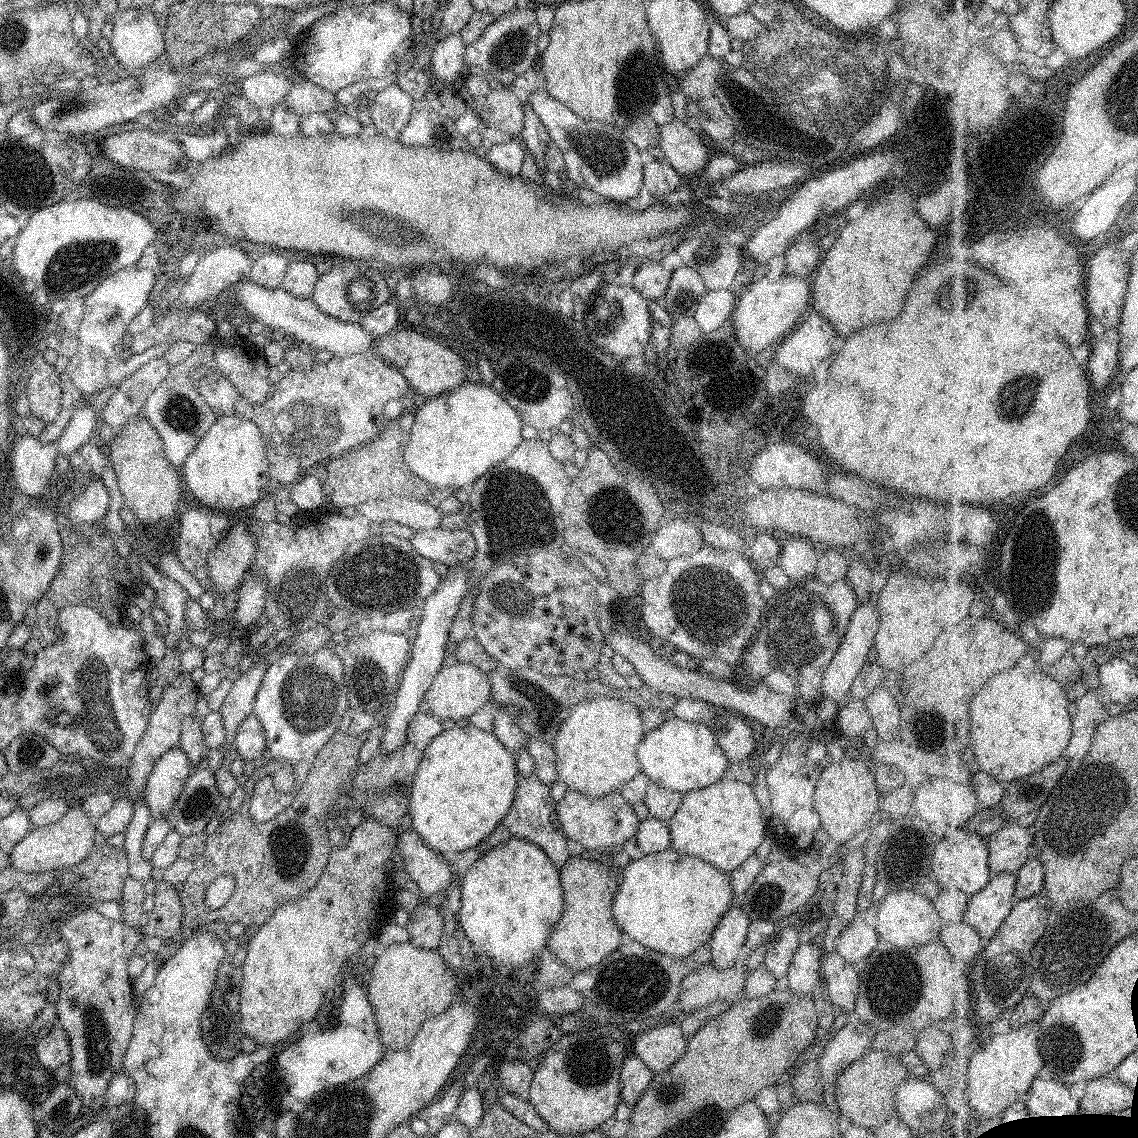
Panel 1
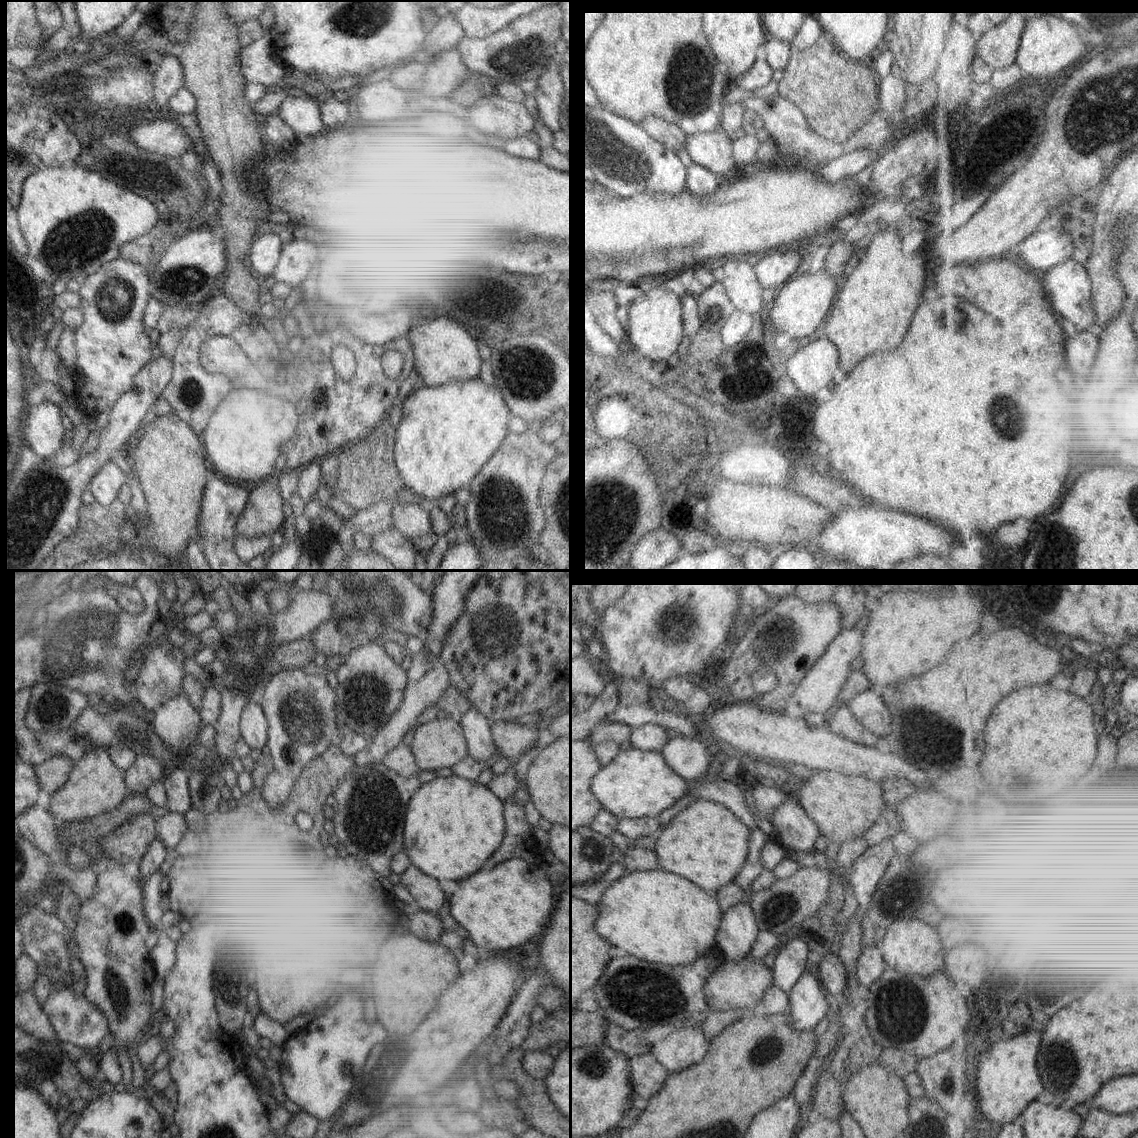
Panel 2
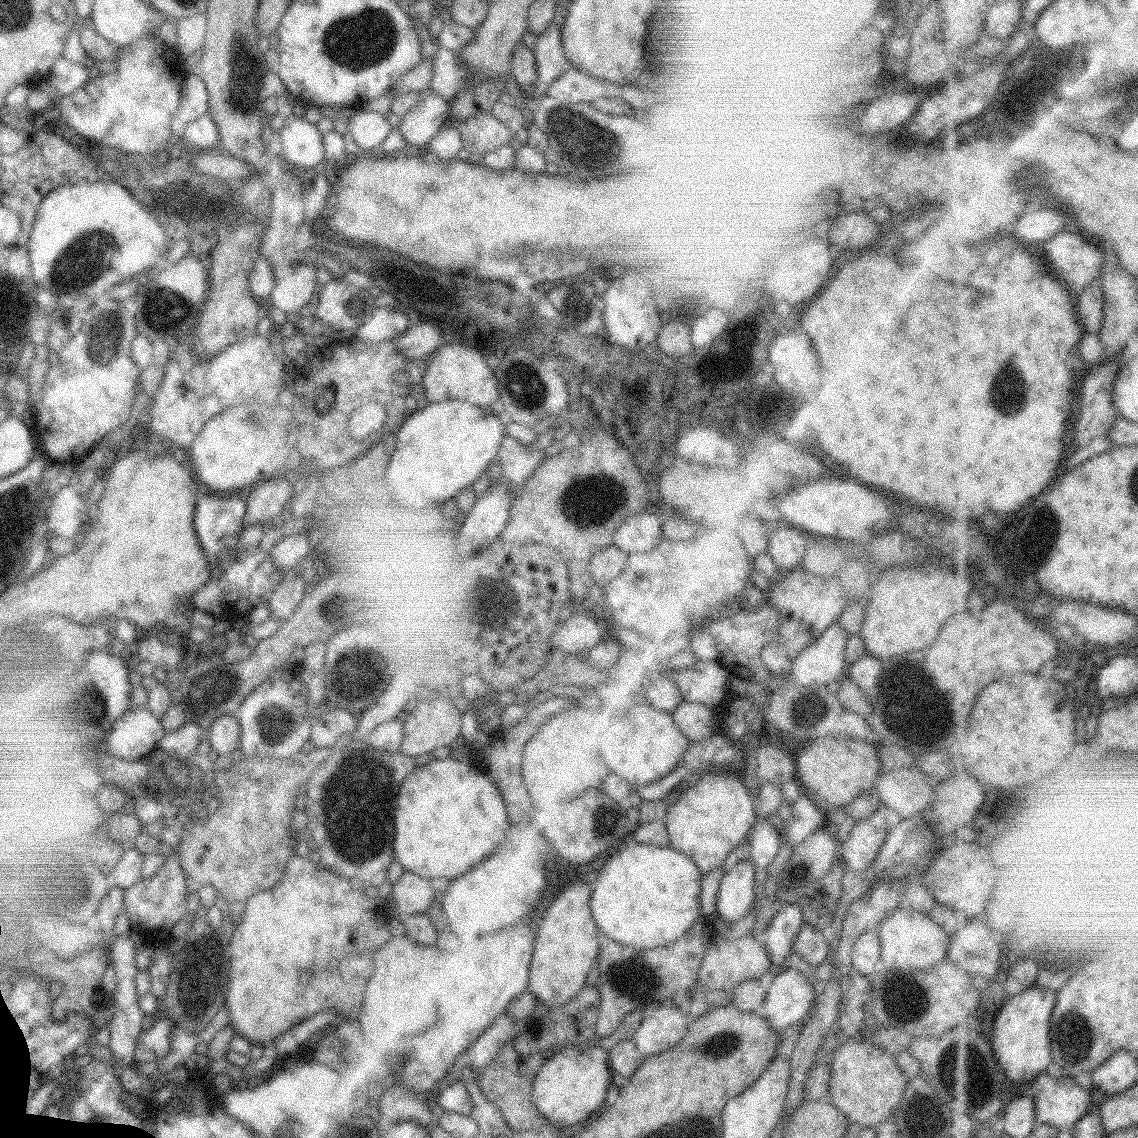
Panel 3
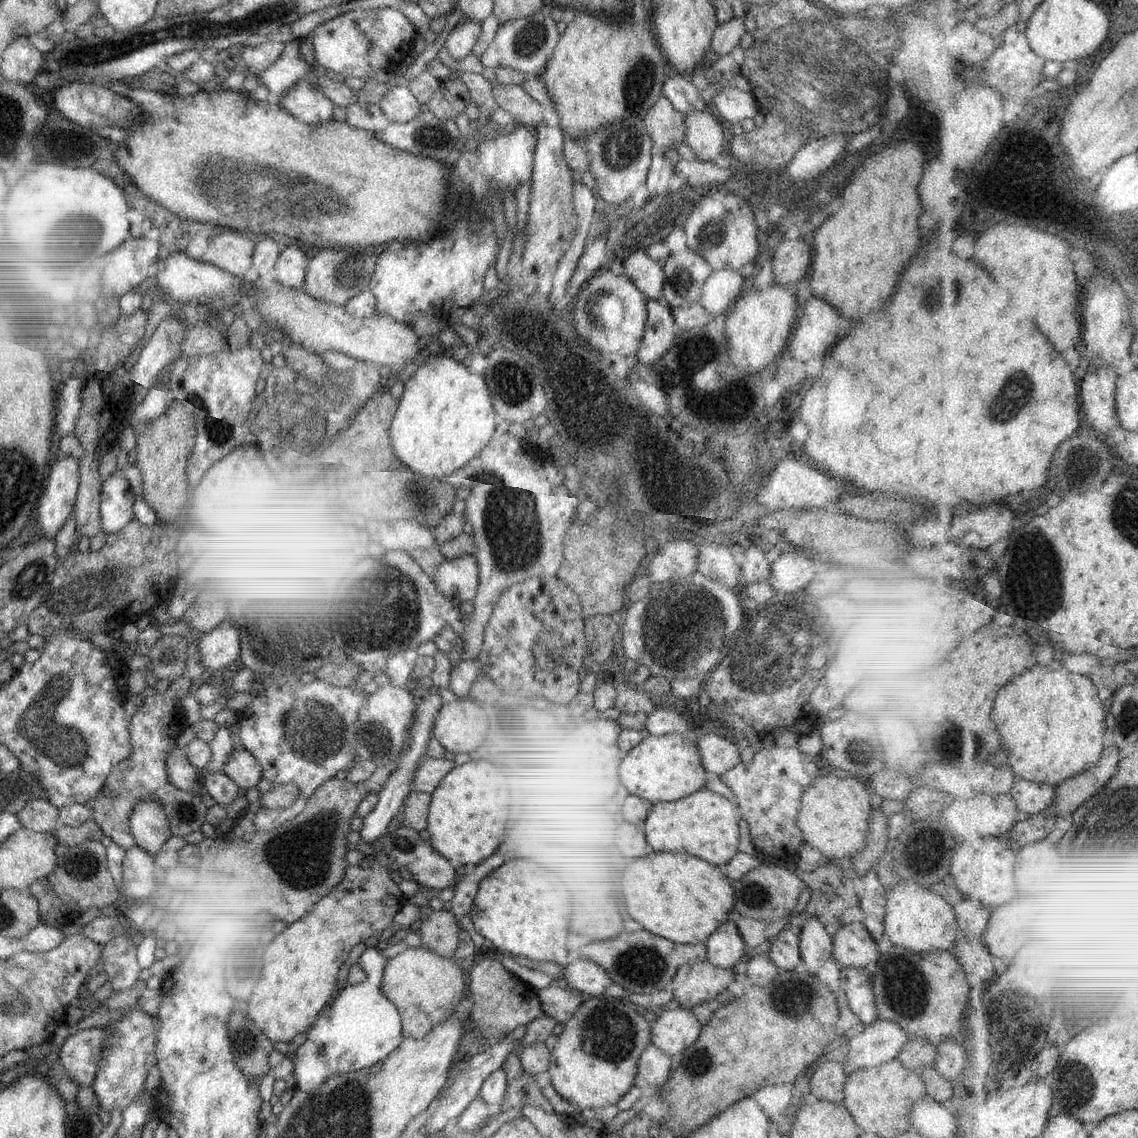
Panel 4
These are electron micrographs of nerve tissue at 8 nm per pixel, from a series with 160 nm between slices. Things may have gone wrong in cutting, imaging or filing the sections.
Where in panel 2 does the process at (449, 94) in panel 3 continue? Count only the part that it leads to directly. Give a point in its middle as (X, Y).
(516, 53)

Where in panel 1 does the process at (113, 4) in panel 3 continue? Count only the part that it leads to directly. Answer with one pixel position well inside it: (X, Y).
(136, 41)

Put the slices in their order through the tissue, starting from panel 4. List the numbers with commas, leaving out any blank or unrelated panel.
4, 1, 2, 3

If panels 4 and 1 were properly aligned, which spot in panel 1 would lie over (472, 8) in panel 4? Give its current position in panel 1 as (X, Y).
(462, 9)

